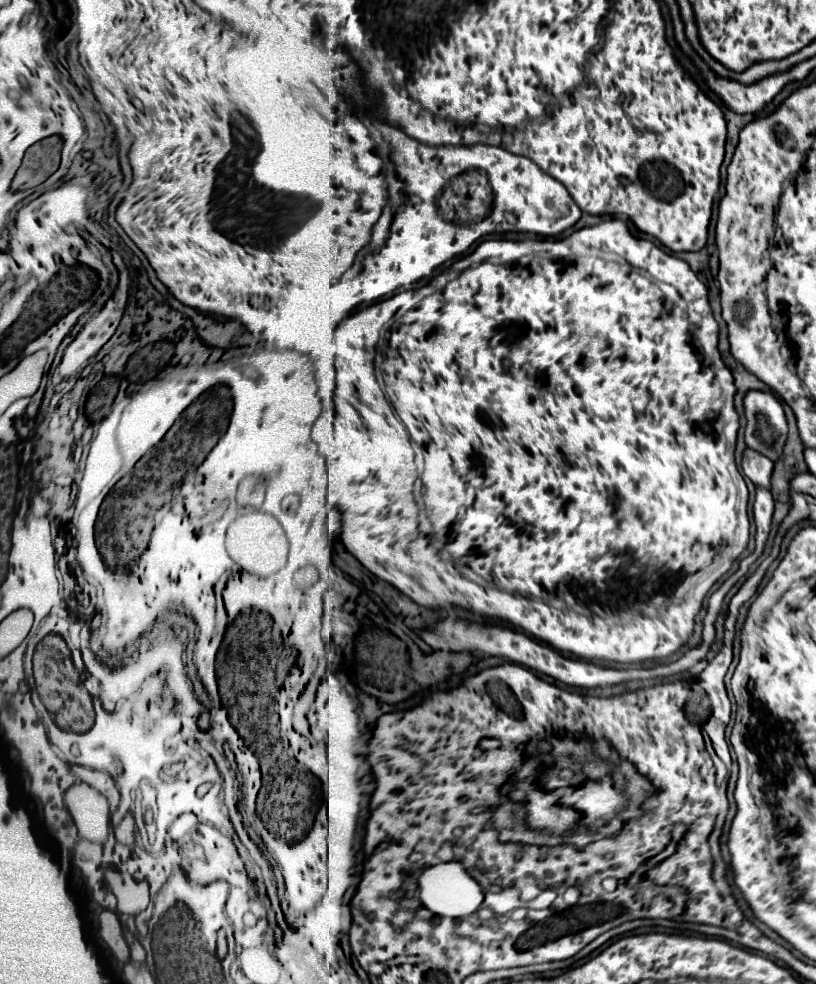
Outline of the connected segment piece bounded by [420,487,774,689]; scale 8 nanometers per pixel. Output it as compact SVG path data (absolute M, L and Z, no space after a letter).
M756 487L756 501L754 501L754 525L756 525L756 549L752 555L748 557L742 557L740 559L740 567L736 573L732 573L720 589L712 591L710 593L710 599L708 599L708 611L706 611L706 617L704 617L704 631L702 631L702 643L696 647L696 649L690 649L684 657L680 657L678 661L674 663L668 663L668 665L656 665L652 669L606 669L606 667L598 667L594 663L588 663L588 661L580 661L580 659L568 659L564 655L560 655L556 649L550 649L548 645L542 645L538 641L534 641L532 637L528 637L526 633L520 633L520 631L514 631L514 629L504 629L504 627L482 627L482 625L470 625L470 623L464 623L464 621L458 621L458 619L444 619L440 621L432 631L424 631L420 633L420 637L432 647L432 649L452 649L452 651L478 651L478 653L484 653L484 655L500 655L500 657L506 657L510 661L516 661L524 667L530 667L538 673L544 673L556 681L562 681L564 685L570 685L570 687L582 687L582 689L594 689L594 687L614 687L614 685L620 685L620 683L626 683L626 681L632 681L632 679L658 679L658 677L672 677L672 675L678 675L678 673L684 673L688 671L690 667L694 667L698 661L702 661L706 657L706 653L710 651L710 645L714 641L714 621L722 609L722 603L724 603L724 597L728 595L728 591L738 583L742 581L744 577L748 577L750 573L750 567L762 557L764 553L764 545L768 541L768 535L770 535L770 529L772 529L772 513L774 513L774 497L770 491L766 489L760 489Z

